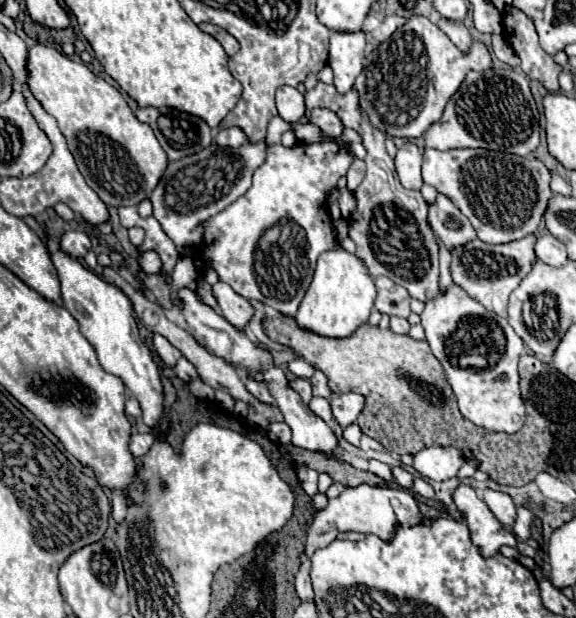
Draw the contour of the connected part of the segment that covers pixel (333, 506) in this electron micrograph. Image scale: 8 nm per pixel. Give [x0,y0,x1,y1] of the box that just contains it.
[295,485,421,601]

